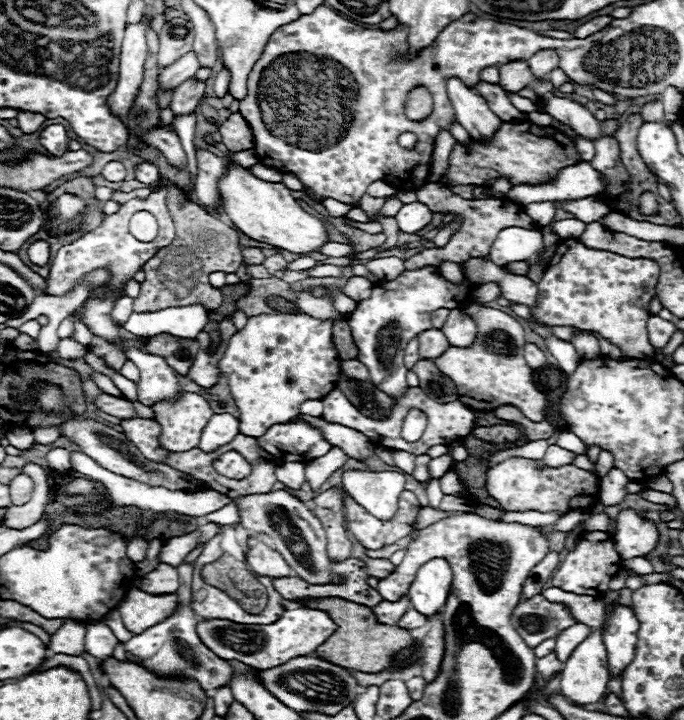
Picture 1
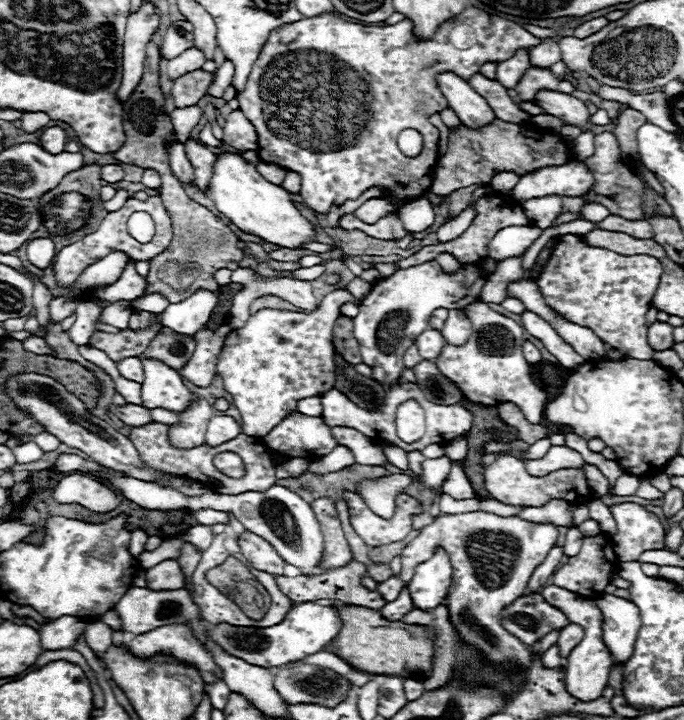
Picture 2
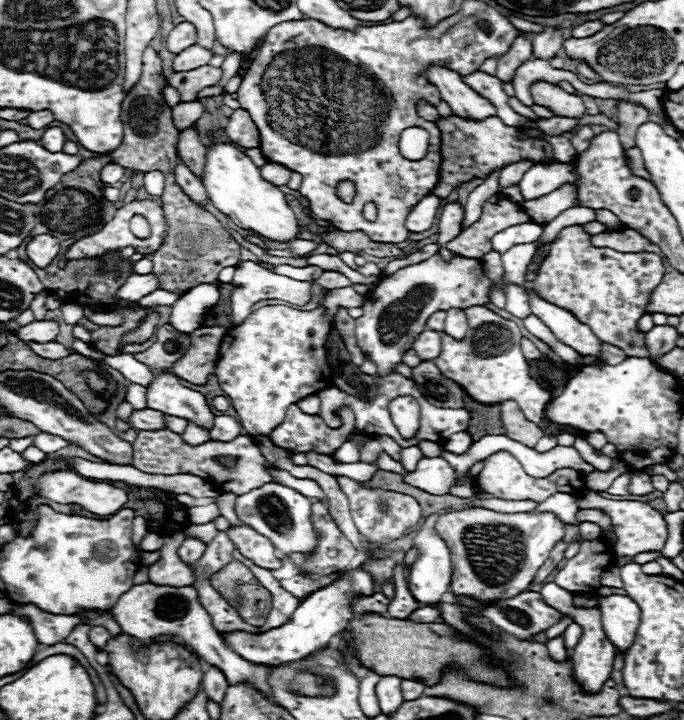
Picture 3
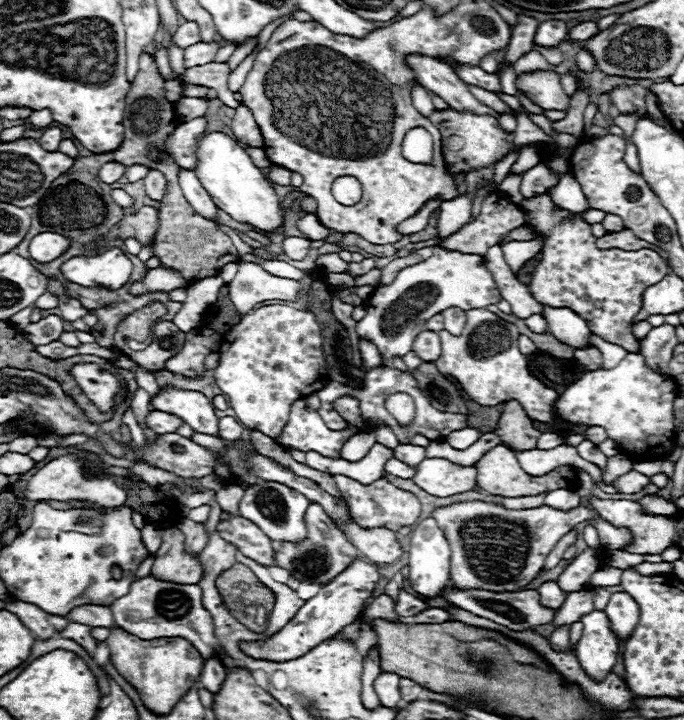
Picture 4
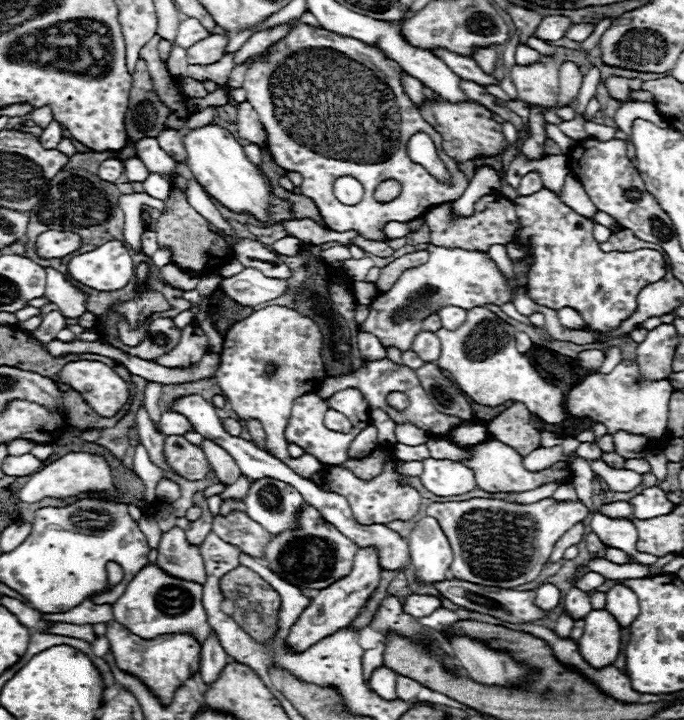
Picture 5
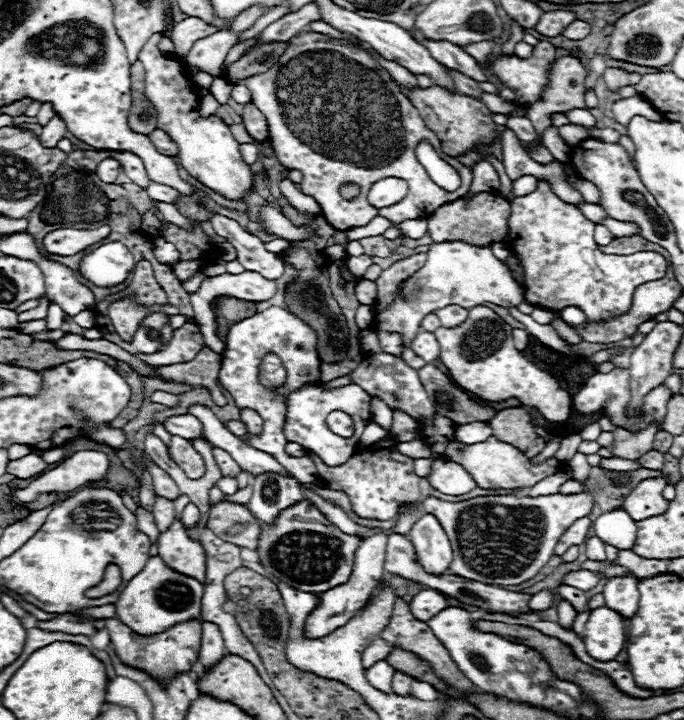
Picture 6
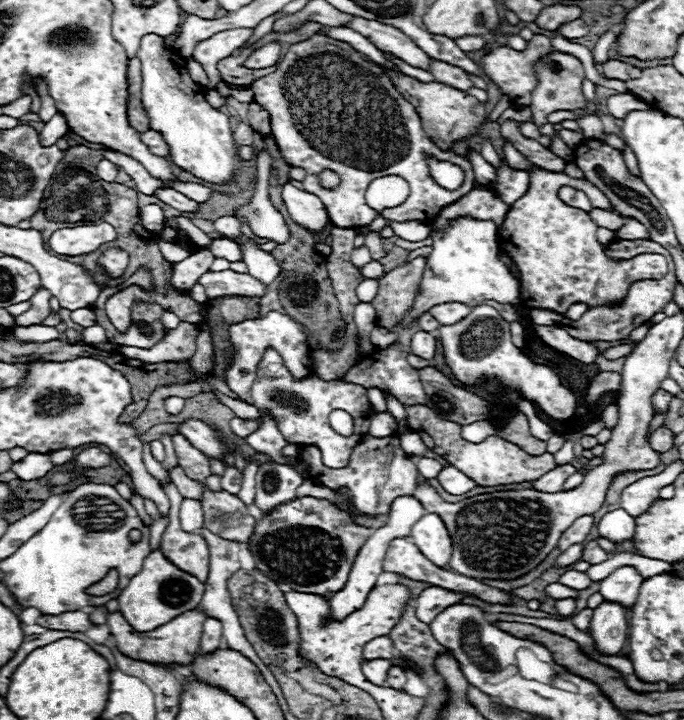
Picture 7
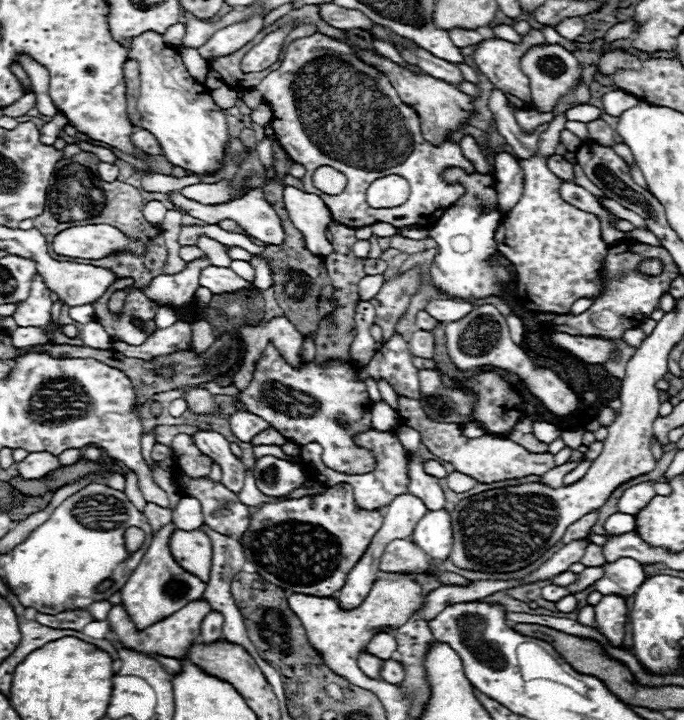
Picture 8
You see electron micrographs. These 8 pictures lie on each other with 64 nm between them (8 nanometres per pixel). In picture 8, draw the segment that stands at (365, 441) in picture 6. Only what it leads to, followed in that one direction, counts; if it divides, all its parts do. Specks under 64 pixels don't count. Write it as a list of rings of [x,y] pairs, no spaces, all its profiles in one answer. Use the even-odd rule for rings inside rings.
[[[386,402],[372,404],[372,428],[378,432],[394,432],[402,418]]]

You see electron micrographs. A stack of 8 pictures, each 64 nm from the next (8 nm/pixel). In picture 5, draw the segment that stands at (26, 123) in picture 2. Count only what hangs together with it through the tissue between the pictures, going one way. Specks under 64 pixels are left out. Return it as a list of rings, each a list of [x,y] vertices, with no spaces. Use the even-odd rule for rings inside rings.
[[[44,106],[44,108],[36,108],[36,110],[32,110],[32,120],[34,120],[36,126],[46,128],[46,126],[54,120],[54,118],[52,118],[52,110],[50,110],[48,106]]]

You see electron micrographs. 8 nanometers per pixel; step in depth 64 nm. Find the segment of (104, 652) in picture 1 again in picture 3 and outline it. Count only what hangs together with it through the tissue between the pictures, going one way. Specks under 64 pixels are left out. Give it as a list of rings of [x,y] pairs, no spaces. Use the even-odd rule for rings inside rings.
[[[90,626],[90,632],[88,632],[88,638],[90,642],[96,646],[96,648],[104,648],[110,640],[110,632],[104,628],[104,626]]]

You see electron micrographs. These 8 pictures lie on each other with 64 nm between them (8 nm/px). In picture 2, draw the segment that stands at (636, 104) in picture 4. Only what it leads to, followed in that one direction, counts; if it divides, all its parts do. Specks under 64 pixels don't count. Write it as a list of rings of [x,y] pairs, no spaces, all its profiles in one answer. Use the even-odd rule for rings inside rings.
[[[626,108],[624,112],[620,112],[618,120],[616,120],[616,128],[614,128],[614,136],[618,138],[618,144],[620,144],[620,152],[622,152],[622,162],[642,180],[642,174],[640,174],[640,168],[638,168],[638,146],[636,146],[636,132],[638,128],[646,124],[646,118],[634,110],[634,108]]]

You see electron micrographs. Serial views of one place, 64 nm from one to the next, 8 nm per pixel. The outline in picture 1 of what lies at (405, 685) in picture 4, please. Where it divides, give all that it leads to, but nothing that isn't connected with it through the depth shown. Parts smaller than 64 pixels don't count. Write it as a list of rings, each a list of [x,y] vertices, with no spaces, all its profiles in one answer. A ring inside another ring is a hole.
[[[414,676],[414,678],[406,680],[406,688],[408,688],[412,700],[420,700],[424,694],[424,688],[426,688],[426,680],[422,676]]]

